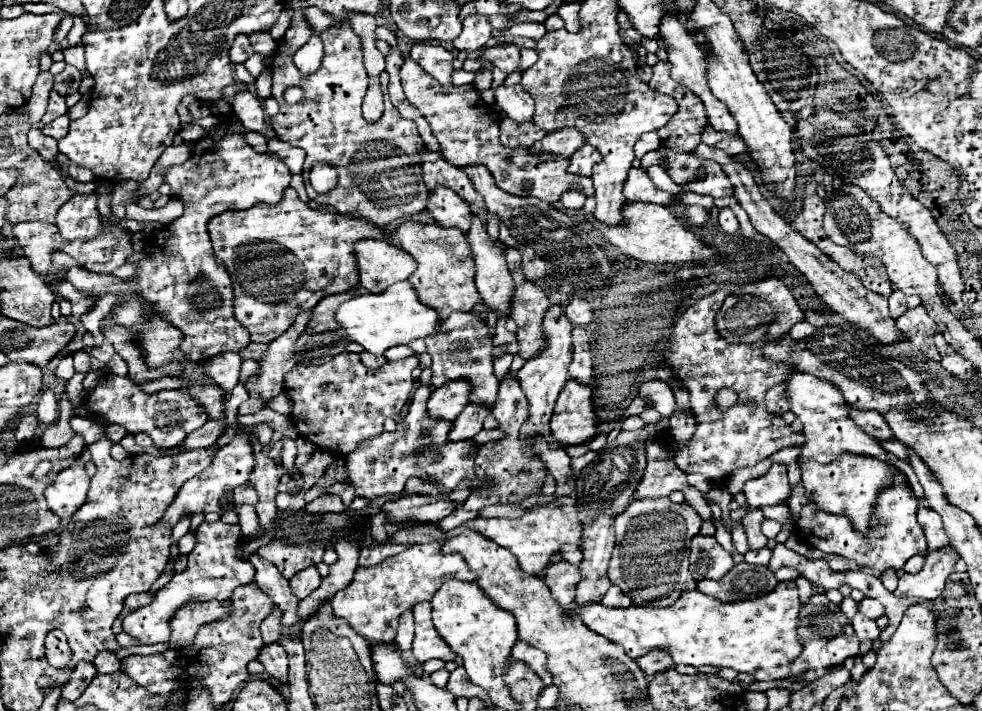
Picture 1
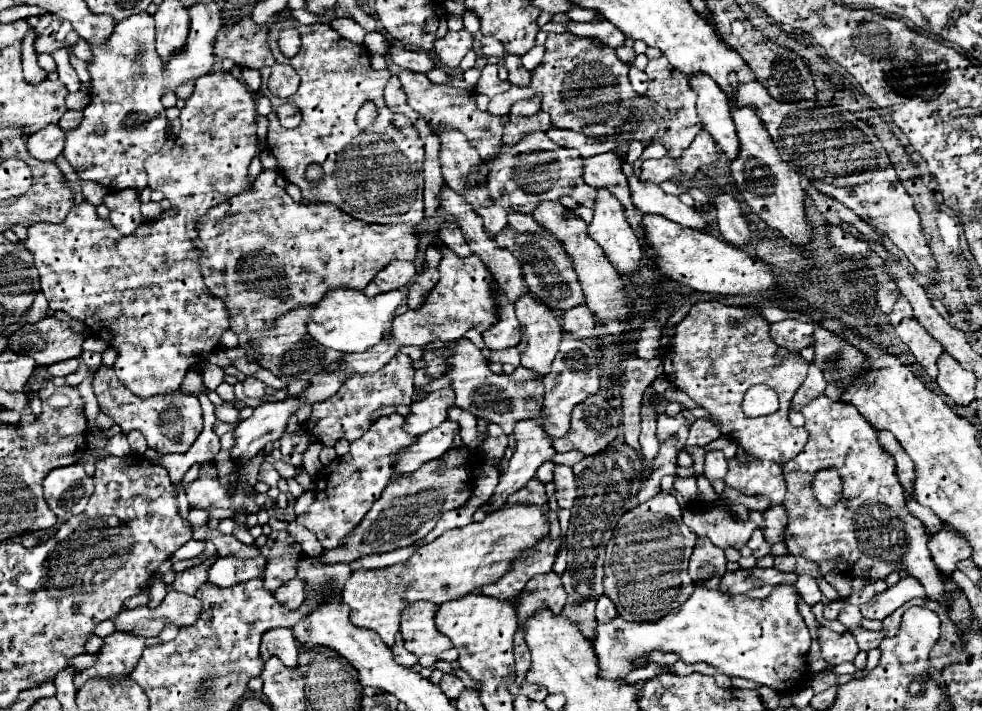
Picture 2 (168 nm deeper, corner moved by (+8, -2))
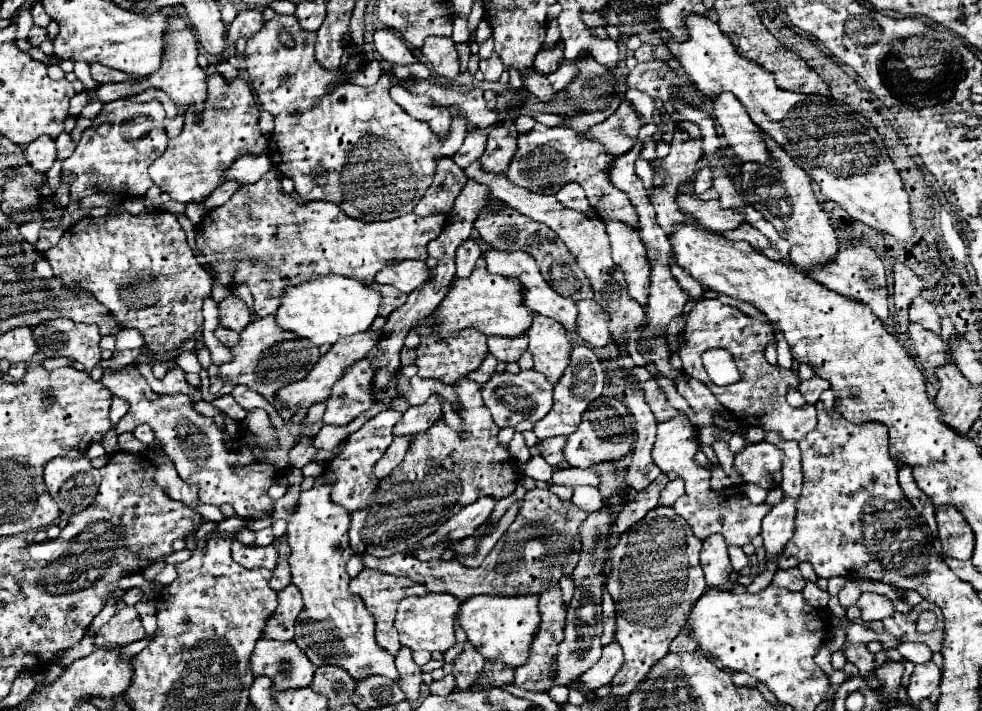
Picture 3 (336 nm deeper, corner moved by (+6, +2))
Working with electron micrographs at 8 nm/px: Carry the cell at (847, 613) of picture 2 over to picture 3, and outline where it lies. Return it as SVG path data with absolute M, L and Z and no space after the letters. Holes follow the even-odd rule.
M847 580L845 588L839 592L839 602L841 602L843 608L849 608L849 606L855 606L857 604L859 596L861 596L861 592L859 592L857 584L853 580Z

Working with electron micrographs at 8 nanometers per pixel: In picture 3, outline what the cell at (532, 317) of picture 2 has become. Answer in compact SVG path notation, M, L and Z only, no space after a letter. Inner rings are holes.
M533 314L533 324L527 330L527 336L529 352L533 354L533 370L545 374L547 380L555 384L569 364L571 342L567 330L551 318Z

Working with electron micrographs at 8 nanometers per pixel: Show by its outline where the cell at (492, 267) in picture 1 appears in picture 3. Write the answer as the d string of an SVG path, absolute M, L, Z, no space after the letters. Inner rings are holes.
M527 334L515 336L515 338L505 338L505 336L489 336L487 338L487 346L489 352L503 362L511 362L511 360L519 360L519 356L527 350Z

